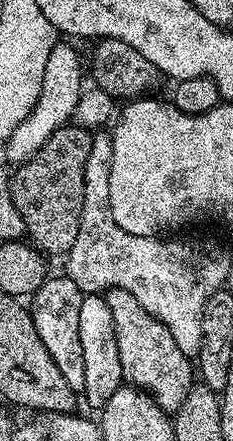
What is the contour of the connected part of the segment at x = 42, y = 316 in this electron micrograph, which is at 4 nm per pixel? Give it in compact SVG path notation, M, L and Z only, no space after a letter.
M68 274L60 275L50 275L43 287L32 296L31 311L35 330L39 334L39 342L47 346L47 354L51 354L55 366L59 366L59 374L63 374L63 378L67 380L67 386L71 386L73 392L81 394L83 393L83 346L79 346L79 306L83 293L79 286L75 286L75 282Z

